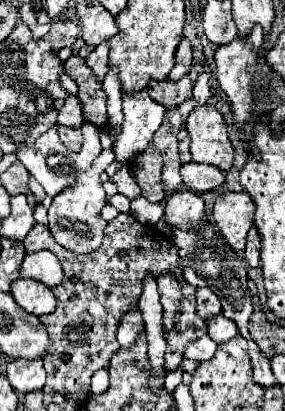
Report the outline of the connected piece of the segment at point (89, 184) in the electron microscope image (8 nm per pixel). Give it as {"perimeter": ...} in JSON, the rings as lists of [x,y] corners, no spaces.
{"perimeter":[[[102,150],[100,156],[92,162],[92,166],[86,172],[82,172],[72,186],[64,188],[52,200],[52,204],[48,208],[48,220],[50,220],[48,228],[62,248],[66,248],[70,252],[78,252],[78,254],[90,254],[100,248],[102,232],[108,224],[100,216],[100,210],[106,206],[106,192],[102,188],[100,174],[108,168],[110,162],[114,162],[114,158],[116,158],[114,150]]]}

